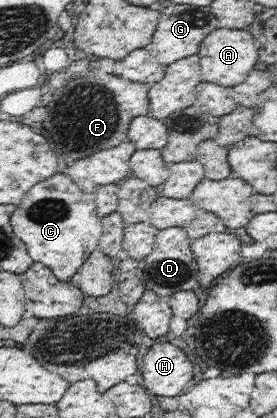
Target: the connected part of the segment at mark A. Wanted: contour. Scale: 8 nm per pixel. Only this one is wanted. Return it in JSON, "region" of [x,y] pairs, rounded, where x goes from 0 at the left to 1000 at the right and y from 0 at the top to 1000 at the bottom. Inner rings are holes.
{"region":[[[783,65],[765,72],[726,103],[722,167],[733,194],[769,196],[809,208],[841,208],[884,189],[921,165],[931,144],[931,120],[917,84],[895,72]]]}

